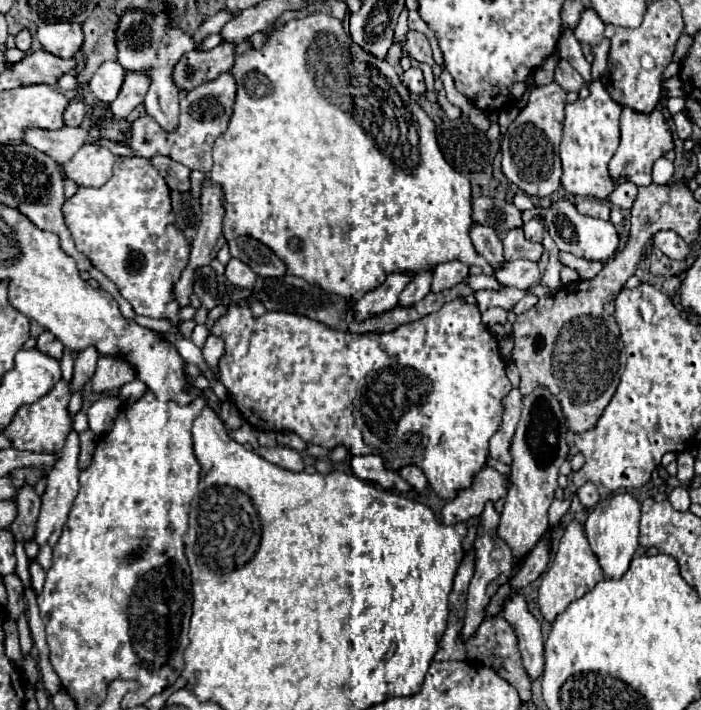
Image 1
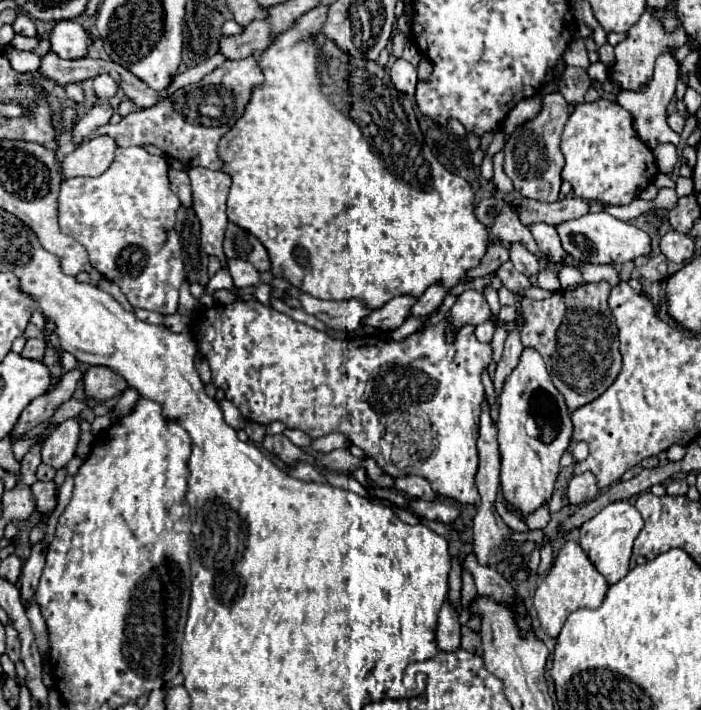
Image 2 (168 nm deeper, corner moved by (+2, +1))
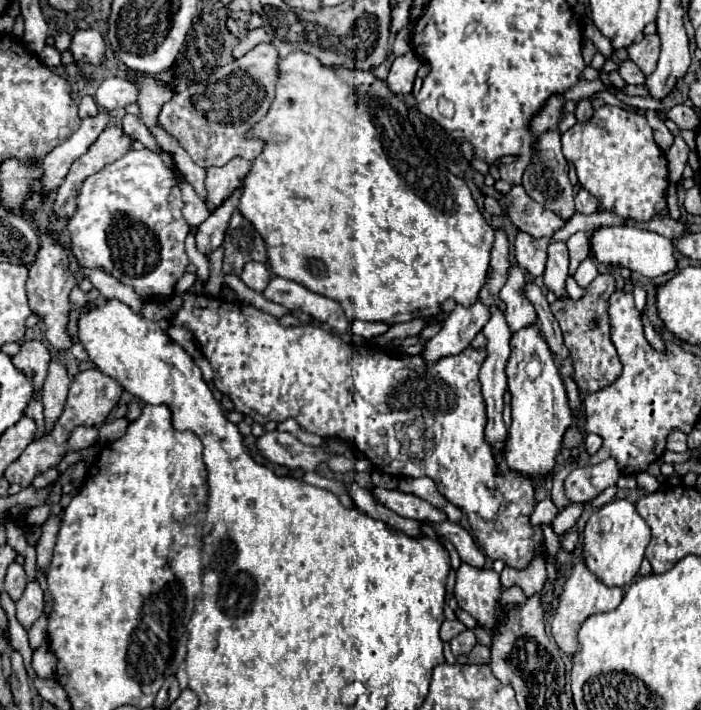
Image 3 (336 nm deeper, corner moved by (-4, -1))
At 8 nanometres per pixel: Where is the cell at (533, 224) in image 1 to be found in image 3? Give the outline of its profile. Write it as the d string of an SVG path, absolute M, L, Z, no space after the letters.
M552 241L548 245L548 261L544 271L544 285L556 293L558 299L566 297L564 283L568 277L568 247L562 241Z

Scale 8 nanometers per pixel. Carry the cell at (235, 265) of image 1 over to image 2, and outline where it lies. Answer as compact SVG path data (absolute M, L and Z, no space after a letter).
M230 259L228 271L238 289L252 289L260 283L260 275L258 275L256 267L252 267L252 263L248 263L244 259Z

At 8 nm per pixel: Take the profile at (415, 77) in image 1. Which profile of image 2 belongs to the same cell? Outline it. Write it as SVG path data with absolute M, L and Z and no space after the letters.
M396 59L396 63L390 69L390 79L398 91L402 91L406 95L414 95L418 77L416 77L416 69L408 61Z

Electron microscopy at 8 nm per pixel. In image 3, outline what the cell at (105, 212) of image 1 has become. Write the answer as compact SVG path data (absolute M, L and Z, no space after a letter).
M130 149L124 157L84 181L76 199L76 211L68 221L72 253L80 265L98 267L120 283L130 285L144 303L156 299L168 301L176 293L176 283L188 267L184 241L190 227L182 217L182 207L184 201L176 185L176 175L162 157L150 149Z

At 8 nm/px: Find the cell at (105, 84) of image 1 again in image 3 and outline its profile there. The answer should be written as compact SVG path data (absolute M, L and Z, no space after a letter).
M110 77L106 79L98 91L96 91L96 101L100 107L104 107L106 111L118 109L118 107L126 107L130 103L136 101L138 89L130 79L122 79L122 77Z

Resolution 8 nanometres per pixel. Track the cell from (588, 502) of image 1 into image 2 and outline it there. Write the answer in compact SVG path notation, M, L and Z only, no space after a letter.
M586 471L582 475L574 475L568 481L568 489L566 489L568 501L570 505L584 505L588 501L592 501L598 495L598 485L596 485L596 477Z

